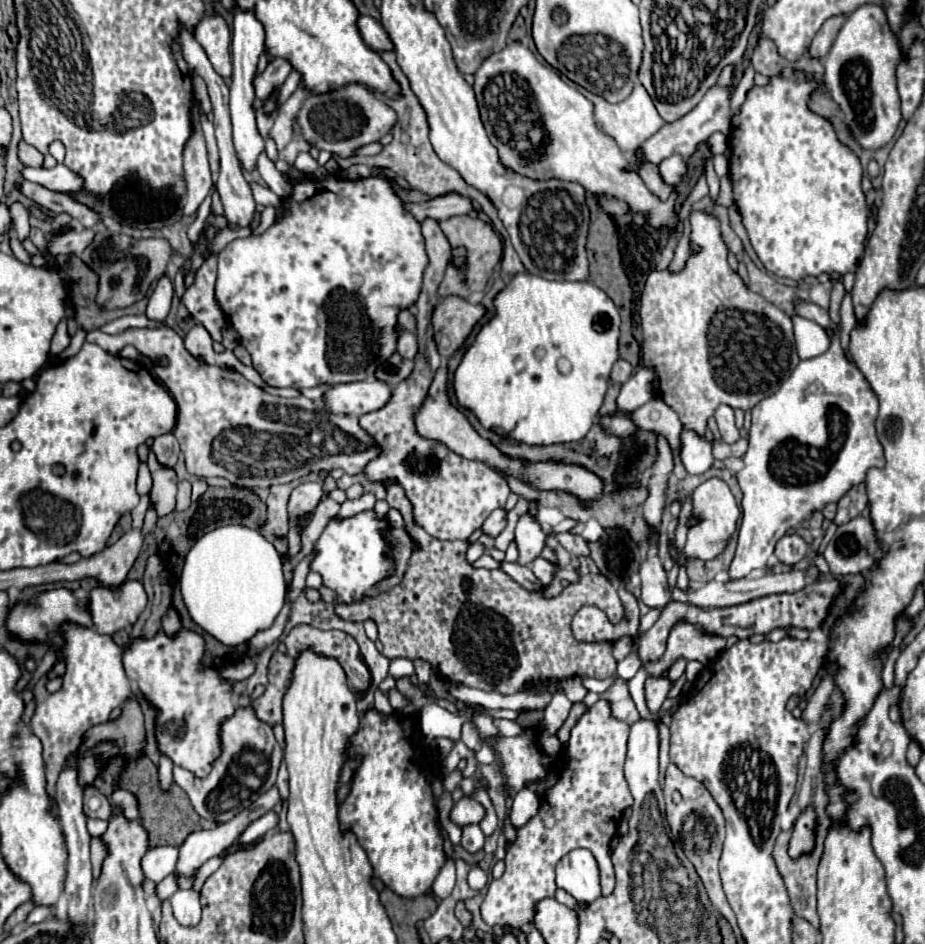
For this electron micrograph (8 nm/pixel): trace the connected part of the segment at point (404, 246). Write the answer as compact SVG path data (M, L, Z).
M326 177L322 181L308 179L294 185L292 197L286 201L284 217L278 223L274 223L266 233L248 239L234 239L230 245L226 245L226 249L218 253L216 297L226 313L226 319L240 333L240 343L248 349L254 369L268 385L304 389L304 387L316 387L320 383L326 385L350 383L350 381L372 379L376 369L372 365L386 361L386 357L390 357L390 353L396 351L394 341L398 335L394 333L394 325L398 325L396 321L398 311L414 305L414 301L418 299L418 285L422 285L424 269L426 269L426 251L420 233L420 223L414 221L414 217L410 217L410 213L402 209L402 203L396 197L388 179L384 177L368 177L360 181L342 181L336 177Z

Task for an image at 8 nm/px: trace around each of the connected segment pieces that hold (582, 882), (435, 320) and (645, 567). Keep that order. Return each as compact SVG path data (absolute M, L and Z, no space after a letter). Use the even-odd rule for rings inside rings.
M574 849L556 865L556 885L572 893L578 901L600 897L598 865L588 849Z
M456 295L442 299L432 311L432 329L438 353L444 357L454 355L472 327L482 319L484 311L486 309L482 305L472 305Z
M652 537L648 541L646 557L640 565L640 577L642 577L642 601L648 607L662 609L666 603L670 603L670 589L666 571L658 557L658 539Z

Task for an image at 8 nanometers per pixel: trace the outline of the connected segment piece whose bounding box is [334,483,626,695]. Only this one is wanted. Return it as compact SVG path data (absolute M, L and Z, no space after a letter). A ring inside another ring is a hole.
M390 483L386 495L390 507L396 507L406 523L406 531L414 539L414 551L408 561L408 571L404 581L388 593L378 593L370 597L370 601L360 601L354 605L338 605L334 611L340 619L352 623L364 623L374 619L378 627L378 639L382 643L382 655L388 659L422 659L426 663L432 661L432 645L434 645L434 661L438 671L450 683L462 683L466 687L476 689L496 689L498 693L510 695L520 691L524 685L530 683L546 683L550 679L566 679L566 677L594 677L606 679L616 675L616 659L612 655L612 645L594 645L594 643L580 643L574 639L570 623L572 617L584 605L600 607L608 619L616 625L626 617L626 609L610 583L604 575L580 575L578 581L570 583L562 589L562 593L554 599L544 599L542 593L530 593L520 587L512 577L504 571L488 571L476 569L466 559L466 541L440 541L424 531L422 525L414 519L414 507L406 497L402 485Z

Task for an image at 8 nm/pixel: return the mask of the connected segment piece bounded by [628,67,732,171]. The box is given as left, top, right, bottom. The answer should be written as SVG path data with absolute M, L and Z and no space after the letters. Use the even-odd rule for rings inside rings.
M726 67L722 73L720 73L720 81L714 89L710 89L704 99L682 119L678 119L676 123L670 123L670 125L664 125L656 135L652 135L650 139L646 139L636 151L632 151L632 155L628 155L630 159L630 165L632 169L638 171L638 167L642 163L660 163L672 155L682 155L682 157L690 157L696 149L698 143L706 141L712 133L716 131L722 131L726 136L730 136L730 119L728 119L728 105L730 105L730 75L732 75L732 67Z

